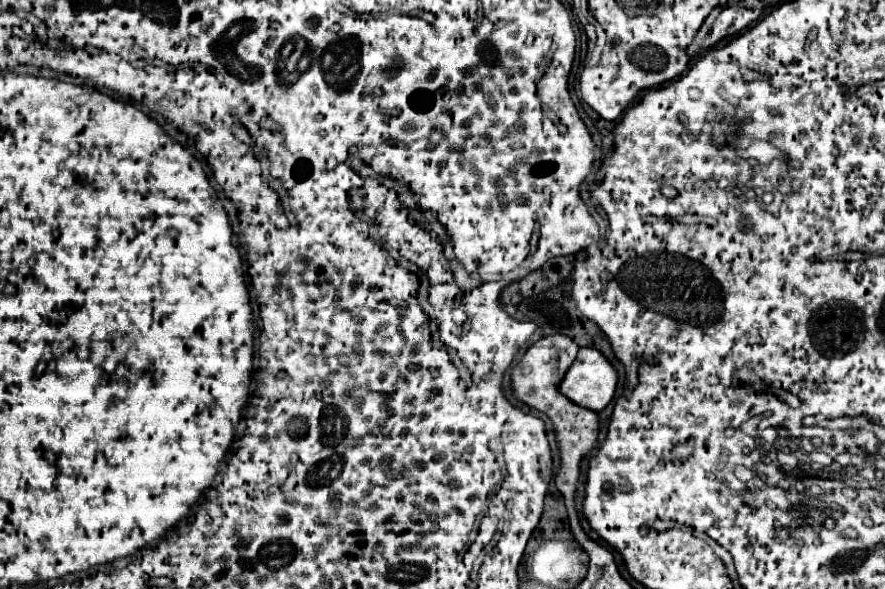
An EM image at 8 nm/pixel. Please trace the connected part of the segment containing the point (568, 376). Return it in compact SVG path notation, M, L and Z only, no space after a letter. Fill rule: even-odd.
M591 347L577 353L577 359L567 369L559 383L559 393L575 405L601 411L613 399L617 387L617 371L613 365Z

